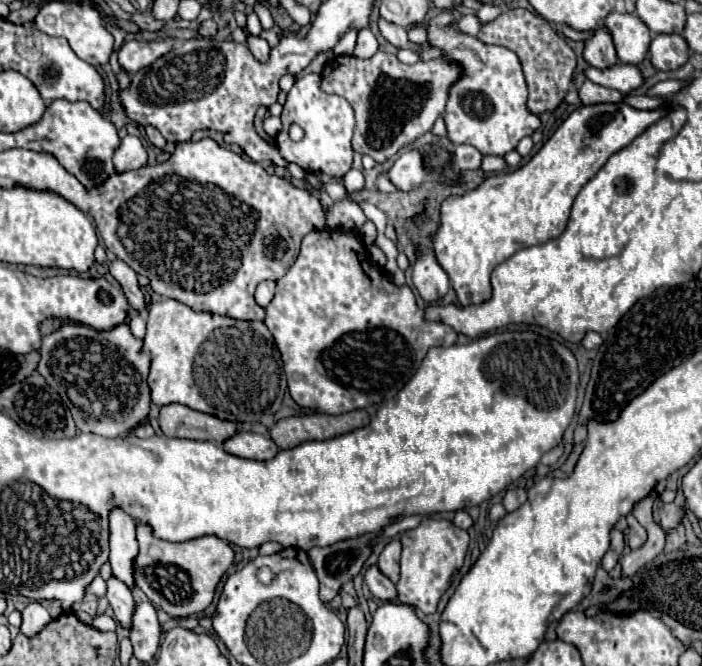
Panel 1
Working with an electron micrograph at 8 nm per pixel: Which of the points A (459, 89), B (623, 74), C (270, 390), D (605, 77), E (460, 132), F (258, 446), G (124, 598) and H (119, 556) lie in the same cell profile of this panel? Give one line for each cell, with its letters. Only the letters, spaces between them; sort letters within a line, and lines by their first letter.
A E
B D
C
F
G
H

